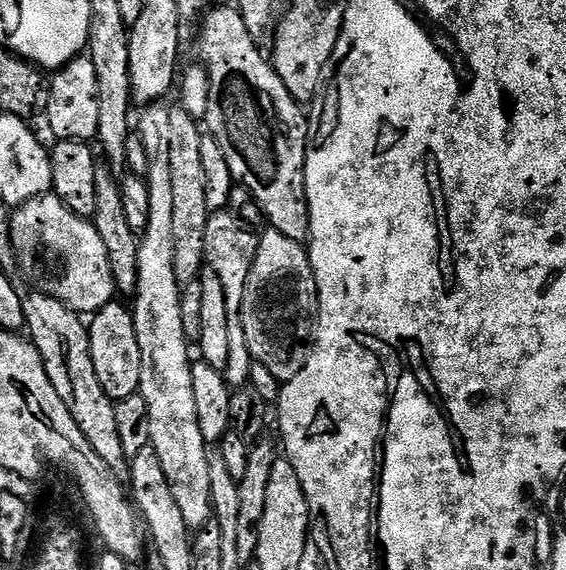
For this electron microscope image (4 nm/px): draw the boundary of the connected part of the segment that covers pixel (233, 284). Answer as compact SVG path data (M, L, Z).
M215 211L207 218L208 231L205 235L206 264L221 279L225 287L225 307L229 311L229 359L225 376L232 387L246 386L250 379L251 352L245 343L245 327L241 327L241 303L245 295L245 283L251 270L251 260L259 246L256 234L241 219L232 217L230 212Z

